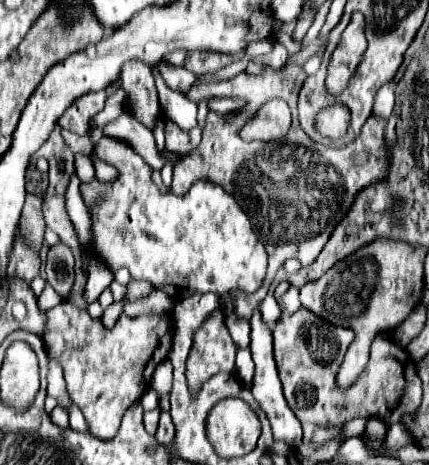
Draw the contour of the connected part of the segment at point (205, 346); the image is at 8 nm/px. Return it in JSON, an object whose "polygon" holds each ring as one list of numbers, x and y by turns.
{"polygon":[[213,314,195,334,195,342,187,362,187,386,191,394,197,394,199,386,219,372,231,372,235,368,237,346,223,324,223,314]]}

